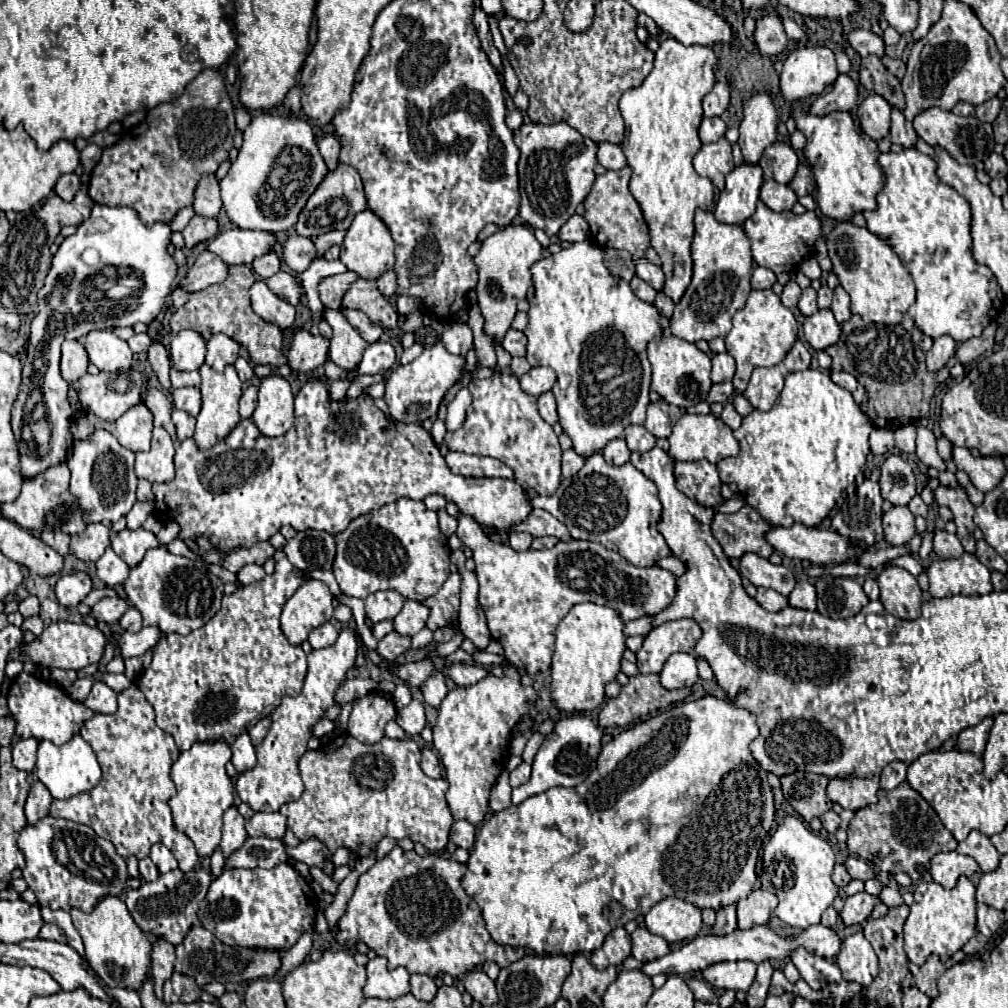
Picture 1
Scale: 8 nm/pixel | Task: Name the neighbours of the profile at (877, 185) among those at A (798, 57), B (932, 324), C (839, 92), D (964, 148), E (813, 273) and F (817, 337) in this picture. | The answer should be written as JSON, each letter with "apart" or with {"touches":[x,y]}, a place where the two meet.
{"A":{"touches":[801,99]},"B":{"touches":[882,188]},"C":{"touches":[828,112]},"D":"apart","E":"apart","F":"apart"}

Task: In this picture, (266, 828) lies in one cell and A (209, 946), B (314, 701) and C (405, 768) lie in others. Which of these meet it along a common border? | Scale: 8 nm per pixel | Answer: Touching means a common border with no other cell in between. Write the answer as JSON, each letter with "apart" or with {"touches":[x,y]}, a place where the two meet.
{"A":"apart","B":{"touches":[268,812]},"C":{"touches":[286,819]}}

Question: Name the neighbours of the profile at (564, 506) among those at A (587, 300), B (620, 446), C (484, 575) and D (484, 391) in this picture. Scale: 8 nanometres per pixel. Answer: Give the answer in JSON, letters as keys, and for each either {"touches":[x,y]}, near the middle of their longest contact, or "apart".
{"A":{"touches":[593,453]},"B":{"touches":[611,463]},"C":{"touches":[614,551]},"D":{"touches":[555,491]}}

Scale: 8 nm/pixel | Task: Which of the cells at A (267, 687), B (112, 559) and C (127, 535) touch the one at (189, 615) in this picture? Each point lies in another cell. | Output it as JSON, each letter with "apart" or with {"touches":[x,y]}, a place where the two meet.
{"A":{"touches":[201,625]},"B":{"touches":[128,576]},"C":{"touches":[144,555]}}

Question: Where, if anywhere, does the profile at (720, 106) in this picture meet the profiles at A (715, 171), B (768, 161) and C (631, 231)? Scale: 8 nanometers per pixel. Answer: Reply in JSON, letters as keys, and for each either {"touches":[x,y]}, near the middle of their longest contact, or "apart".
{"A":"apart","B":"apart","C":"apart"}

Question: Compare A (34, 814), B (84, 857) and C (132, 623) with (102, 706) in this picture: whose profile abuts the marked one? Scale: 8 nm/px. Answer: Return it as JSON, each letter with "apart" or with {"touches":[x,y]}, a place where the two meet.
{"A":"apart","B":"apart","C":"apart"}

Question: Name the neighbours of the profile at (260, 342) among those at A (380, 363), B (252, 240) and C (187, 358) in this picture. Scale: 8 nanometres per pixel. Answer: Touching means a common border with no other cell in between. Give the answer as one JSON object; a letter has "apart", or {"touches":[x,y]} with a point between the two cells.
{"A":"apart","B":{"touches":[240,264]},"C":{"touches":[191,329]}}

